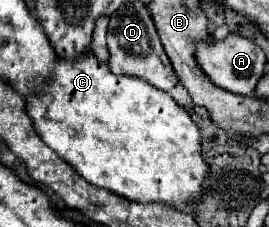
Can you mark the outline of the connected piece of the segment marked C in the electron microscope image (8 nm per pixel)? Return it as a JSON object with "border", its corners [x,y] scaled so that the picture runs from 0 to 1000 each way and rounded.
{"border":[[[349,238],[342,256],[312,256],[312,273],[216,264],[208,326],[164,370],[149,423],[97,449],[97,485],[126,529],[149,608],[320,802],[520,899],[587,890],[662,916],[706,890],[751,890],[751,802],[773,784],[781,749],[751,696],[743,564],[691,476],[662,467],[632,414],[550,379],[550,361],[416,326],[394,282],[349,256]]]}

